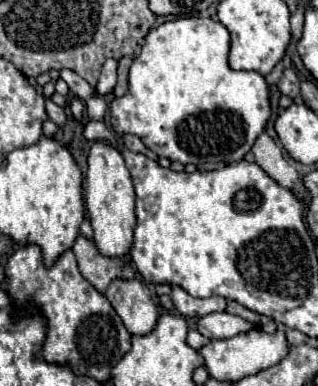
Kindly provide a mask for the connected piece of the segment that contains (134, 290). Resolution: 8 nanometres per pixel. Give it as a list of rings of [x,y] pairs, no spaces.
[[[115,279],[109,289],[105,291],[105,297],[125,323],[125,329],[131,335],[145,335],[151,333],[157,325],[159,317],[159,305],[155,303],[149,287],[141,281],[121,281]]]

